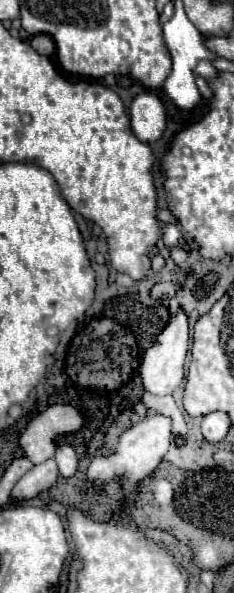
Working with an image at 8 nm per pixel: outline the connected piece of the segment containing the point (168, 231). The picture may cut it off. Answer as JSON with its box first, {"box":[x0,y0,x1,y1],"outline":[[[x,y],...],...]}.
{"box":[163,225,181,247],"outline":[[[167,225],[163,229],[163,241],[167,247],[175,247],[181,241],[181,229],[179,225]]]}

